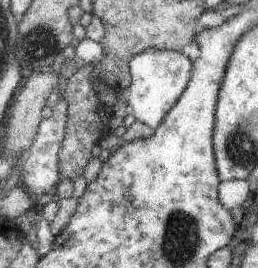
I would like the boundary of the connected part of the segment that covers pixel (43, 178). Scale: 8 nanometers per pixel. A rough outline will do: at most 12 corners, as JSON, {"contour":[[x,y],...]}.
{"contour":[[66,100],[41,121],[23,158],[21,184],[32,200],[62,179],[58,152],[66,137]]}

